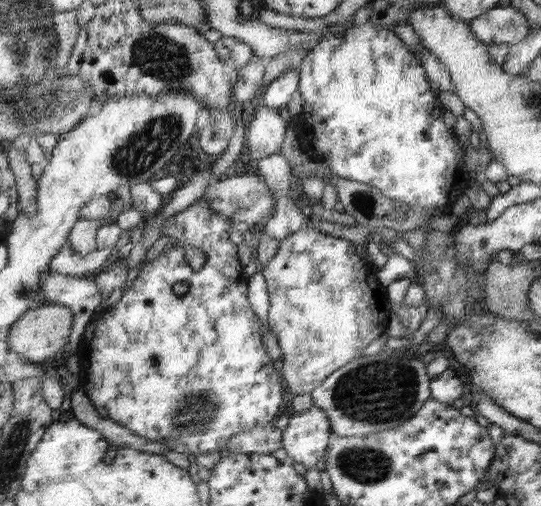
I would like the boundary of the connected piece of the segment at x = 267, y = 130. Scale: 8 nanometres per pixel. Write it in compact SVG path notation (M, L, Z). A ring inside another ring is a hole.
M267 106L255 109L246 133L250 158L257 160L280 152L288 130L288 121L283 120L280 112Z

